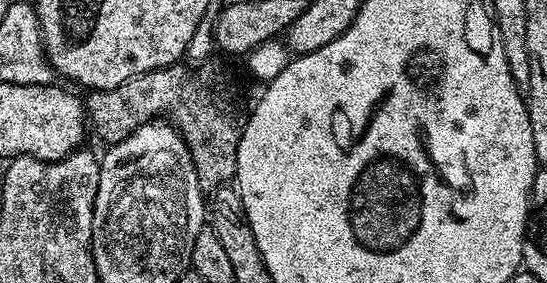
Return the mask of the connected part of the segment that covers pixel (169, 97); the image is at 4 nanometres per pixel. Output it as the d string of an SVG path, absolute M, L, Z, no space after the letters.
M207 60L197 67L198 74L193 74L191 67L186 64L167 66L165 70L153 70L138 74L134 78L124 80L111 90L97 91L98 110L89 111L88 126L94 129L98 138L103 138L106 144L123 142L132 131L140 128L146 122L161 119L166 109L170 109L169 121L173 123L179 134L182 135L196 168L196 176L203 191L213 192L219 186L225 186L237 175L238 149L242 133L246 127L247 111L242 111L242 102L234 98L234 78L218 63L218 60Z

